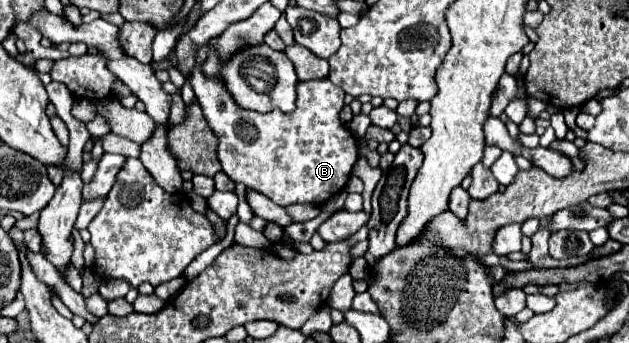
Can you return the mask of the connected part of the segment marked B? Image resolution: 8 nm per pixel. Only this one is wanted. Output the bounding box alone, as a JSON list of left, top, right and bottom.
[189,45,359,207]

